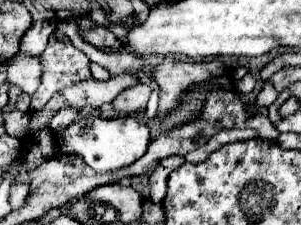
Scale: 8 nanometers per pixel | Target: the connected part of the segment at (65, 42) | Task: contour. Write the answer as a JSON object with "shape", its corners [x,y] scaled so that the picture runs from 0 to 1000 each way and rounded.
{"shape":[[[176,142],[143,231],[143,356],[103,427],[103,489],[136,489],[183,409],[289,347],[302,347],[289,249],[276,249],[223,160]]]}

